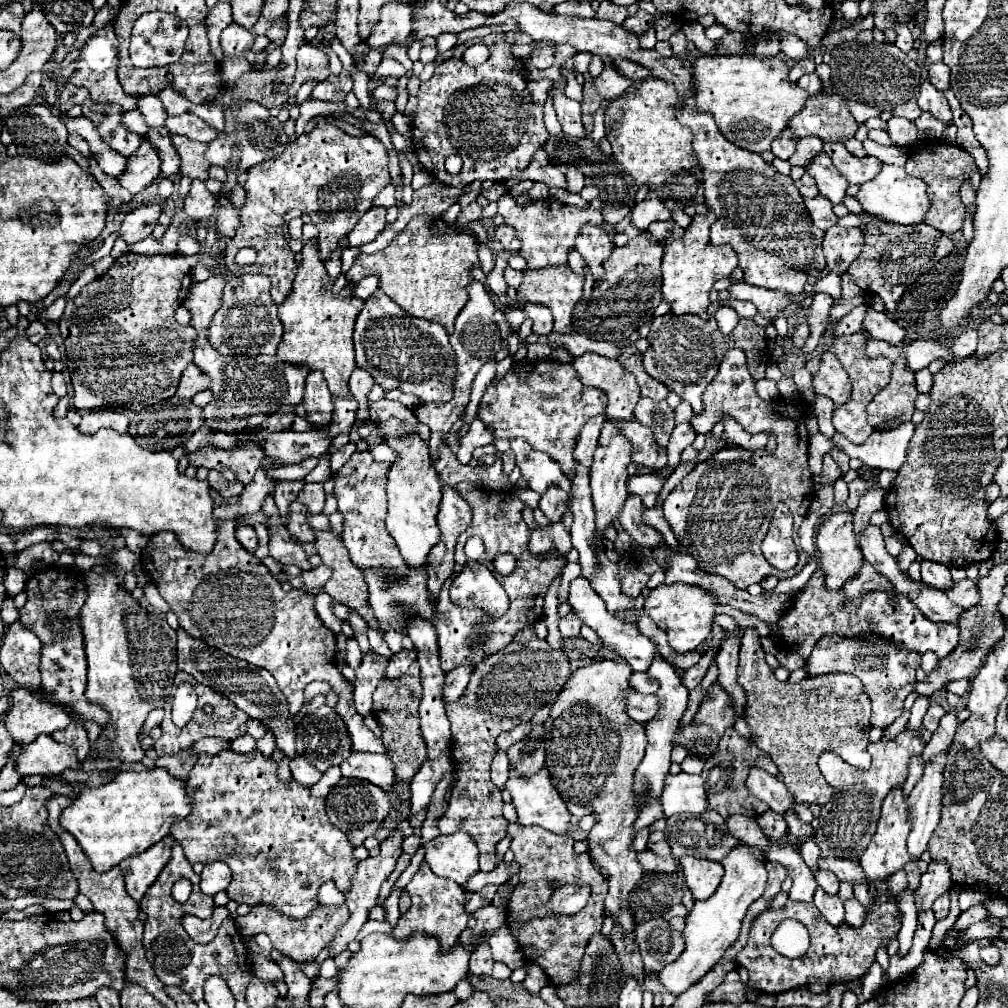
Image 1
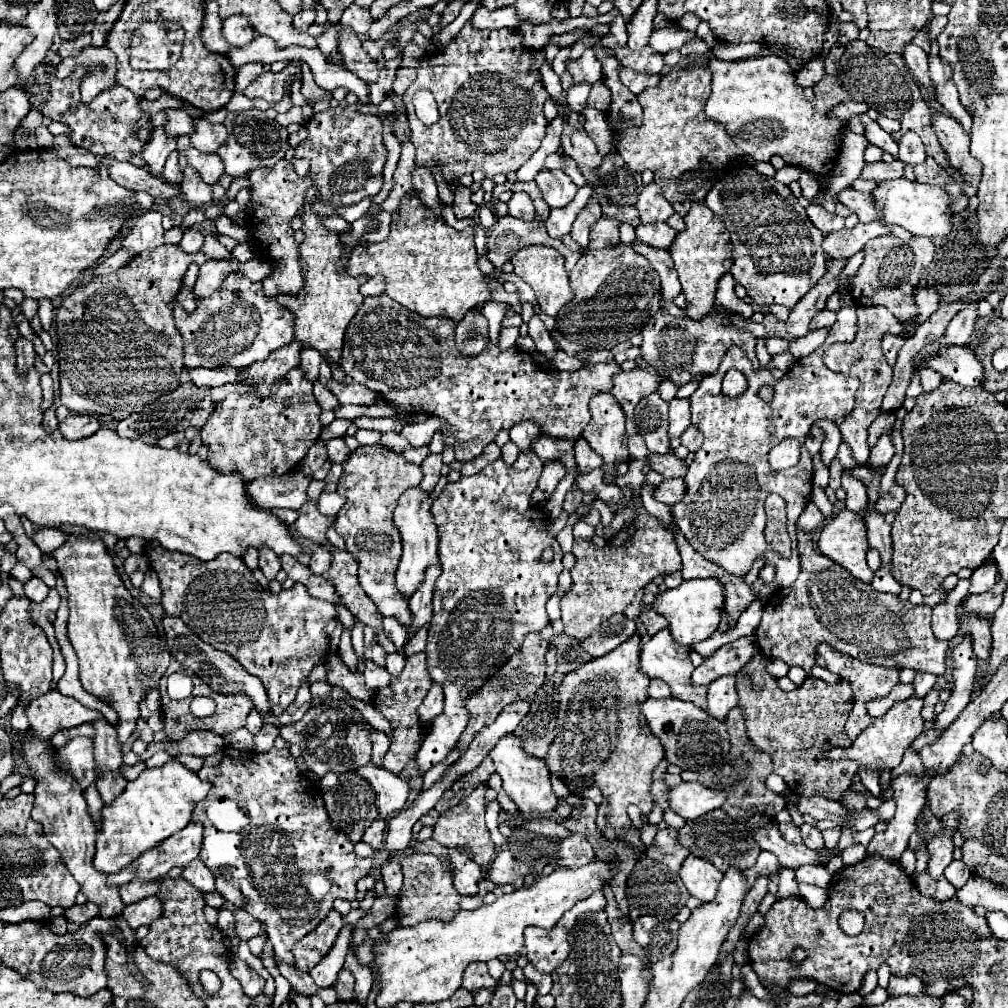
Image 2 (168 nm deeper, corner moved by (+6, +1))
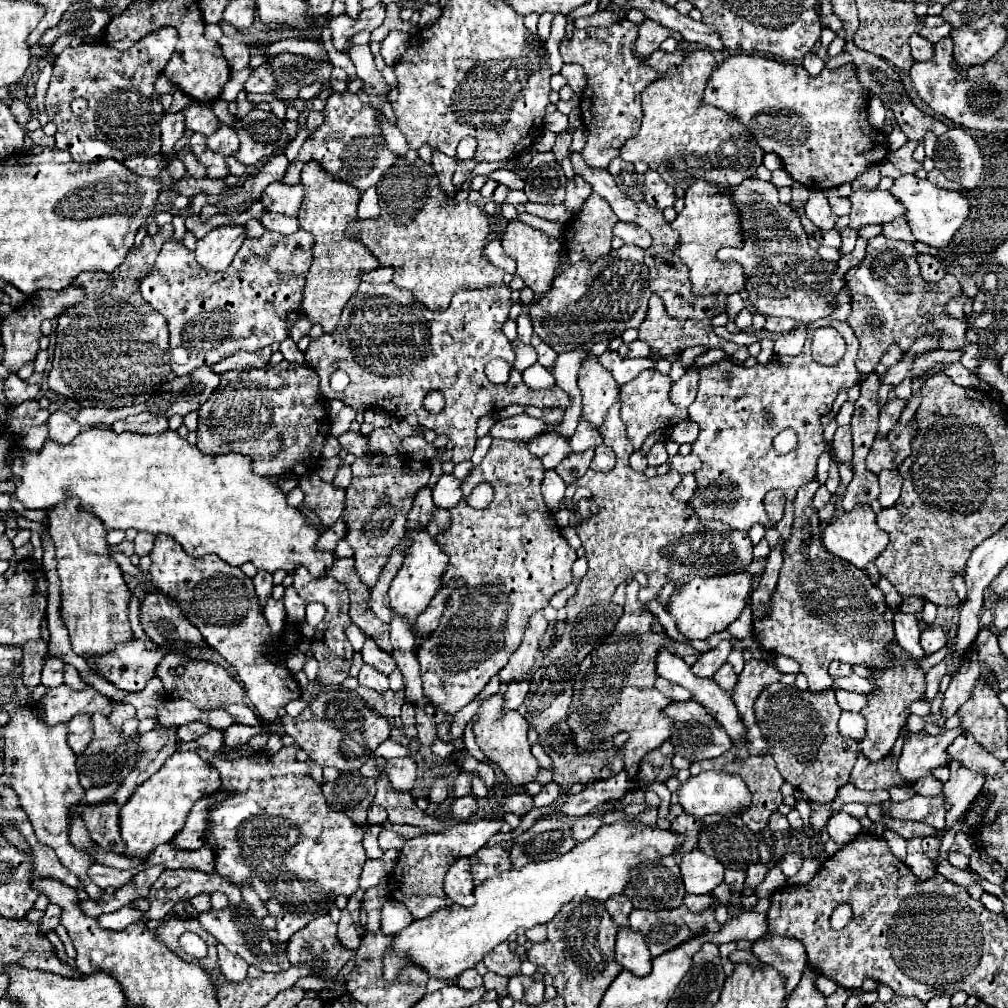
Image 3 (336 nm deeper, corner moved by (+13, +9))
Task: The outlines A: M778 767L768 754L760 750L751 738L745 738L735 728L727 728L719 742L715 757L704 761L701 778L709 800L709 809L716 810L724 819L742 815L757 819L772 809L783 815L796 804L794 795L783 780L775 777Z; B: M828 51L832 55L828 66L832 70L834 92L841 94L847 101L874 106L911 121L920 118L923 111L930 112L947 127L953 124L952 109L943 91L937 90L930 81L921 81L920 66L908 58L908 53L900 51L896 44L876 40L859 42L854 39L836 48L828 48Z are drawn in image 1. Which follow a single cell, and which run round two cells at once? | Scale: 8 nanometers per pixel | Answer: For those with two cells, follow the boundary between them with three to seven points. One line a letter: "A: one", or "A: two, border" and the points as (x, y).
A: two, border (774, 776), (755, 766), (745, 780), (746, 788), (765, 801), (770, 808)
B: two, border (921, 81), (916, 103), (923, 110)

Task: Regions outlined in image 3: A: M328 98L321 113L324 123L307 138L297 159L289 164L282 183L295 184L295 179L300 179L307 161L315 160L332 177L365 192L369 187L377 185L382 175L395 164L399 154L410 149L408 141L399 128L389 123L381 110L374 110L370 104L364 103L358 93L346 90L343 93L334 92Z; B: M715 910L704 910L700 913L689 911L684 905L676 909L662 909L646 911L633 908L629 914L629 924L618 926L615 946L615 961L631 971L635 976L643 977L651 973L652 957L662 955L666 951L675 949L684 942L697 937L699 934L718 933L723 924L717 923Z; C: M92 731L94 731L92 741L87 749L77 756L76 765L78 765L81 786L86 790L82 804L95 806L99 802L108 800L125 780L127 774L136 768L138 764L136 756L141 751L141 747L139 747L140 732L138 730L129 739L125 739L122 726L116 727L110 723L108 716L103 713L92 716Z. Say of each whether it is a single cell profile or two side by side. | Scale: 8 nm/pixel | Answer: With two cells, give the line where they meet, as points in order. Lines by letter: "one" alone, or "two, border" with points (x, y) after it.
A: two, border (376, 110), (375, 114), (379, 120), (387, 147), (398, 154)
B: two, border (629, 923), (631, 927), (641, 934), (652, 956)
C: two, border (121, 782), (117, 780), (103, 786), (91, 786), (85, 789)

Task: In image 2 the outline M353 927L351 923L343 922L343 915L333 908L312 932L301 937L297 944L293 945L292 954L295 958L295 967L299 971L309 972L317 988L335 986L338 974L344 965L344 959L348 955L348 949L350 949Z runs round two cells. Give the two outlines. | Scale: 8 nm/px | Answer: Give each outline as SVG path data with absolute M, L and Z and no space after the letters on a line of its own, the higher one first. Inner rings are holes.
M331 909L312 932L301 937L297 944L293 945L295 967L304 972L314 968L322 957L330 952L342 925L343 915L336 909Z
M343 922L340 932L336 936L330 952L322 957L321 961L310 969L309 976L317 988L331 988L337 982L338 974L344 965L344 959L350 949L350 937L354 925Z

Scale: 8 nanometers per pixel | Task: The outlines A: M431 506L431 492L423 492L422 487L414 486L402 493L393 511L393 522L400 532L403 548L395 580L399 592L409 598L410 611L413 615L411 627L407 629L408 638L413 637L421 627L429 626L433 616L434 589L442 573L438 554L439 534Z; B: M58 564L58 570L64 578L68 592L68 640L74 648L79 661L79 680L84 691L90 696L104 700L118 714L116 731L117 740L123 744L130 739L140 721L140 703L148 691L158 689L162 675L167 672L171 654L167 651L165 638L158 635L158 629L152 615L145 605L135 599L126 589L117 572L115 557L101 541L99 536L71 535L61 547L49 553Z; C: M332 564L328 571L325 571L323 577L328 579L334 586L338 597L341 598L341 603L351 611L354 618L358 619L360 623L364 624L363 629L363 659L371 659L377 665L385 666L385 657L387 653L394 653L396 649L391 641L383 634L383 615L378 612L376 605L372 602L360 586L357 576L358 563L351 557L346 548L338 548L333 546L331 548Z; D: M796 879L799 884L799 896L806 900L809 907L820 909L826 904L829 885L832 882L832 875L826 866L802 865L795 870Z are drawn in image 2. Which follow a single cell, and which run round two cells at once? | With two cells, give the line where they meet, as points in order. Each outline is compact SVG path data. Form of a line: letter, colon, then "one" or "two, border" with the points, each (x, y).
A: two, border (438, 562), (429, 565), (424, 570), (421, 582), (409, 598)
B: one
C: two, border (365, 626), (368, 625), (372, 629), (377, 642), (386, 653)
D: two, border (798, 883), (815, 884), (826, 890)

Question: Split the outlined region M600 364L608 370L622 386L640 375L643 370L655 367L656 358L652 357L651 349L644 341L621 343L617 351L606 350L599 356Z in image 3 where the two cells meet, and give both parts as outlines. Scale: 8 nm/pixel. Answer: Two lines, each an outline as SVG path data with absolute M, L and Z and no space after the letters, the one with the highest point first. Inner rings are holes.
M636 340L633 343L621 343L616 351L621 358L652 357L651 349L644 341Z
M608 349L599 356L599 361L612 374L617 384L622 386L635 379L643 370L654 368L656 358L621 358L617 352Z

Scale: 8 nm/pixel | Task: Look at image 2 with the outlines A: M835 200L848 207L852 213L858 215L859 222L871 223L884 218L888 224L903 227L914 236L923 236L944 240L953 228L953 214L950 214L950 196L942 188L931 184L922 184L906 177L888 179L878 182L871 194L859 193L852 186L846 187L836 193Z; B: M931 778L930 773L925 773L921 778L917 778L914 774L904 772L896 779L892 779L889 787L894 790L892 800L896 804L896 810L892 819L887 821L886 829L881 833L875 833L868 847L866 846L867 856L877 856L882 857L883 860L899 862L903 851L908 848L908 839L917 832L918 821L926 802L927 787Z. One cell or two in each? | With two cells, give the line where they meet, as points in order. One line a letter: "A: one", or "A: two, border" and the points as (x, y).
A: two, border (871, 194), (872, 203), (881, 212), (882, 217)
B: one

